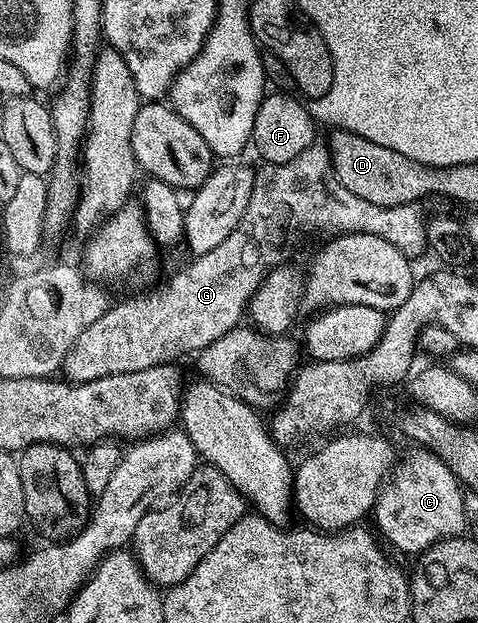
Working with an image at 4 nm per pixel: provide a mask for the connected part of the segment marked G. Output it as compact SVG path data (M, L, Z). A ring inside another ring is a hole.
M326 144L310 145L297 159L289 159L289 163L276 165L264 164L255 174L253 195L249 195L249 203L241 215L241 223L233 227L233 231L225 238L225 243L213 247L213 251L200 253L188 263L184 269L179 269L164 285L156 287L152 293L144 297L131 297L120 305L112 304L97 319L97 323L89 323L81 335L67 352L61 366L66 380L71 383L82 383L101 379L105 375L117 375L129 371L145 371L154 365L174 362L174 357L182 353L198 354L200 349L209 347L221 335L244 320L245 310L250 306L251 297L267 278L267 274L280 264L279 261L286 255L287 249L295 245L299 232L315 233L318 229L335 229L336 234L345 233L372 233L381 235L388 243L393 243L397 251L401 251L407 258L415 259L419 252L428 248L426 241L427 217L423 213L423 205L414 203L401 207L377 207L373 203L365 203L365 199L357 199L353 191L345 191L335 177L331 166L331 153Z

